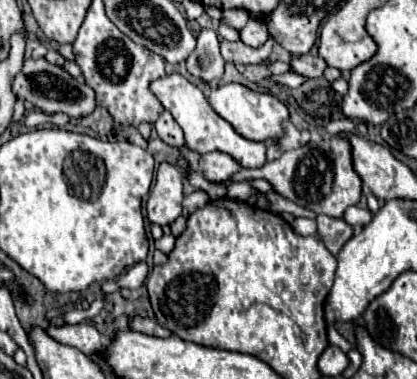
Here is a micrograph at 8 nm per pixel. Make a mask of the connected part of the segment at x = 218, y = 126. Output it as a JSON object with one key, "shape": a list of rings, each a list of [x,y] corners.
{"shape":[[[178,72],[166,74],[158,80],[154,80],[150,84],[152,94],[160,100],[160,104],[172,112],[174,120],[180,124],[180,128],[184,130],[184,138],[186,138],[186,146],[198,154],[206,154],[212,150],[220,150],[230,154],[232,158],[236,158],[244,168],[254,168],[254,166],[262,166],[266,162],[266,144],[264,142],[252,142],[242,138],[222,116],[218,116],[214,112],[214,108],[210,106],[210,102],[206,100],[204,92],[192,84],[188,78],[180,76]]]}

